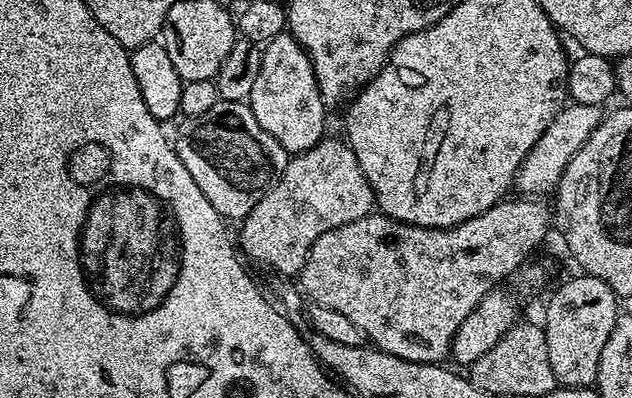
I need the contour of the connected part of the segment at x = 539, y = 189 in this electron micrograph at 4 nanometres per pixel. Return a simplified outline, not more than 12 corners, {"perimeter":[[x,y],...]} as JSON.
{"perimeter":[[569,103],[516,172],[515,187],[551,193],[601,119]]}

